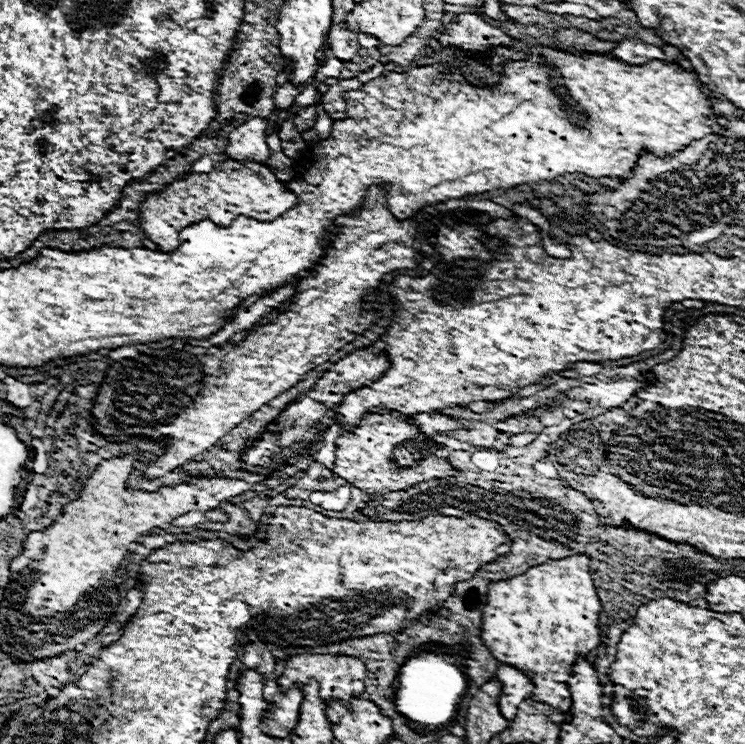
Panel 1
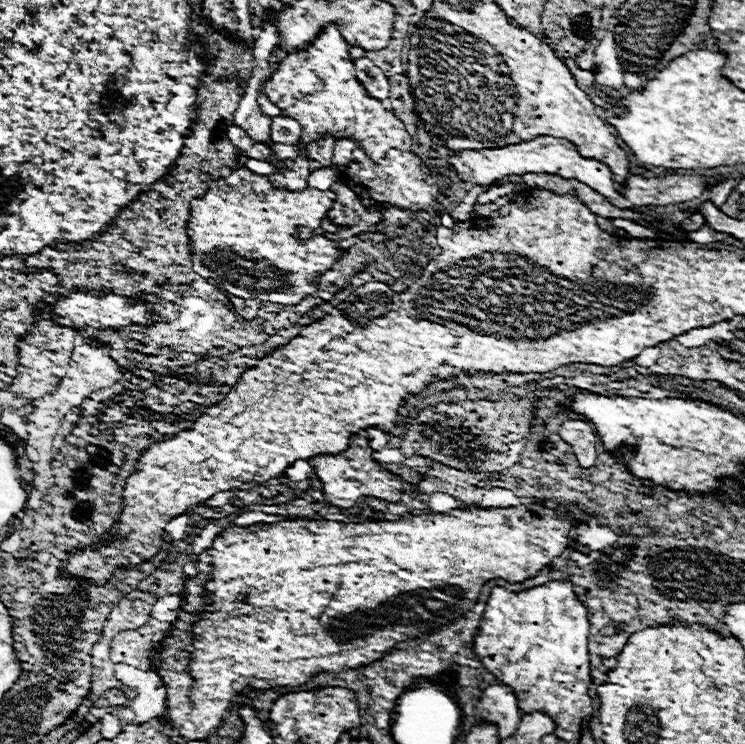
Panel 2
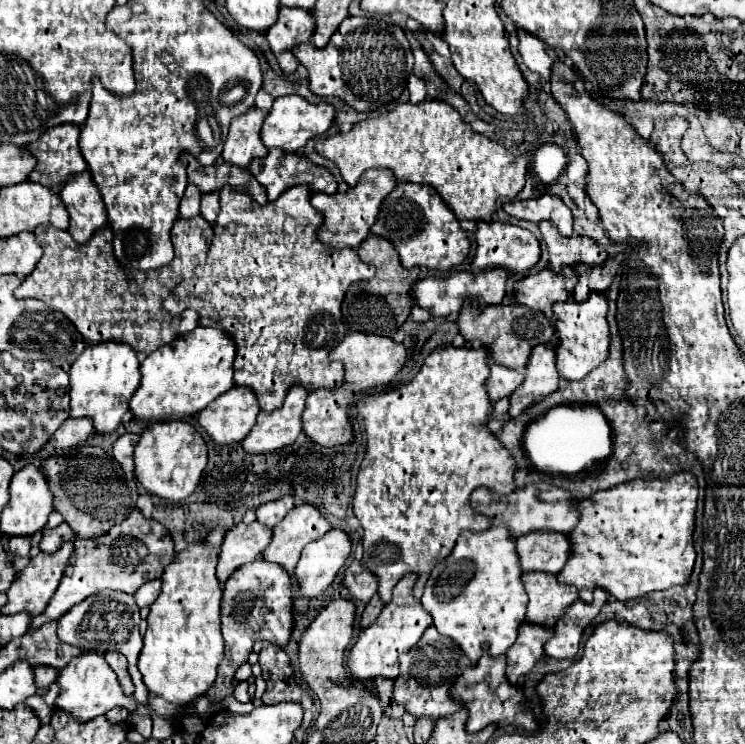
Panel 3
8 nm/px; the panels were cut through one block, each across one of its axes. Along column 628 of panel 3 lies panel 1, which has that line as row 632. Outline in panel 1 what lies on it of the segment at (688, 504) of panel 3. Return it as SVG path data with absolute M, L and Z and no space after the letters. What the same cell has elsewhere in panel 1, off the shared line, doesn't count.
M586 554L568 556L562 560L548 560L540 566L530 568L528 572L514 576L510 580L490 582L486 608L482 610L482 642L490 650L490 654L508 666L524 672L536 690L532 690L530 698L536 702L550 704L558 712L568 712L572 708L572 698L568 692L568 678L576 664L578 656L588 658L600 646L600 628L598 628L598 612L600 600L596 588L590 578L590 558Z

